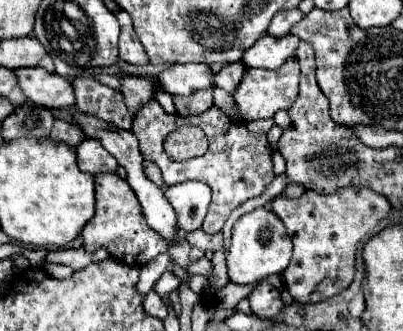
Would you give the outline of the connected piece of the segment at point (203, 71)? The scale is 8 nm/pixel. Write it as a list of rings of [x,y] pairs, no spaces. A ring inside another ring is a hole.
[[[200,63],[170,65],[158,75],[158,83],[170,95],[190,95],[200,89],[212,89],[212,75],[210,67]]]

